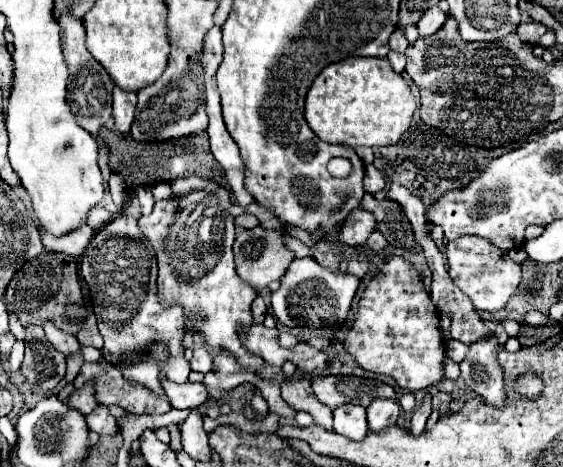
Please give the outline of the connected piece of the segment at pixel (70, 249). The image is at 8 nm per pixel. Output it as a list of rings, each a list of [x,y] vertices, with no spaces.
[[[82,226],[76,228],[70,234],[64,234],[62,238],[56,238],[48,232],[42,232],[42,244],[46,250],[54,250],[54,252],[64,252],[70,254],[74,258],[78,258],[84,252],[84,246],[88,246],[88,240],[92,240],[92,228],[90,226]]]

